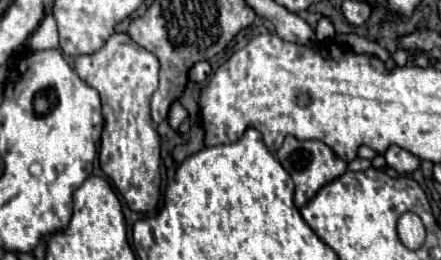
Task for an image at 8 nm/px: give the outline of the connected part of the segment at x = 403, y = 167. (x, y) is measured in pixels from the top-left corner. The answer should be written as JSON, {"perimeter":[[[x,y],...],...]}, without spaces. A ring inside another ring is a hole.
{"perimeter":[[[391,145],[385,153],[383,153],[385,161],[389,167],[397,169],[399,173],[413,173],[417,167],[419,167],[419,159],[415,155],[411,155],[409,151],[397,147],[397,145]]]}

